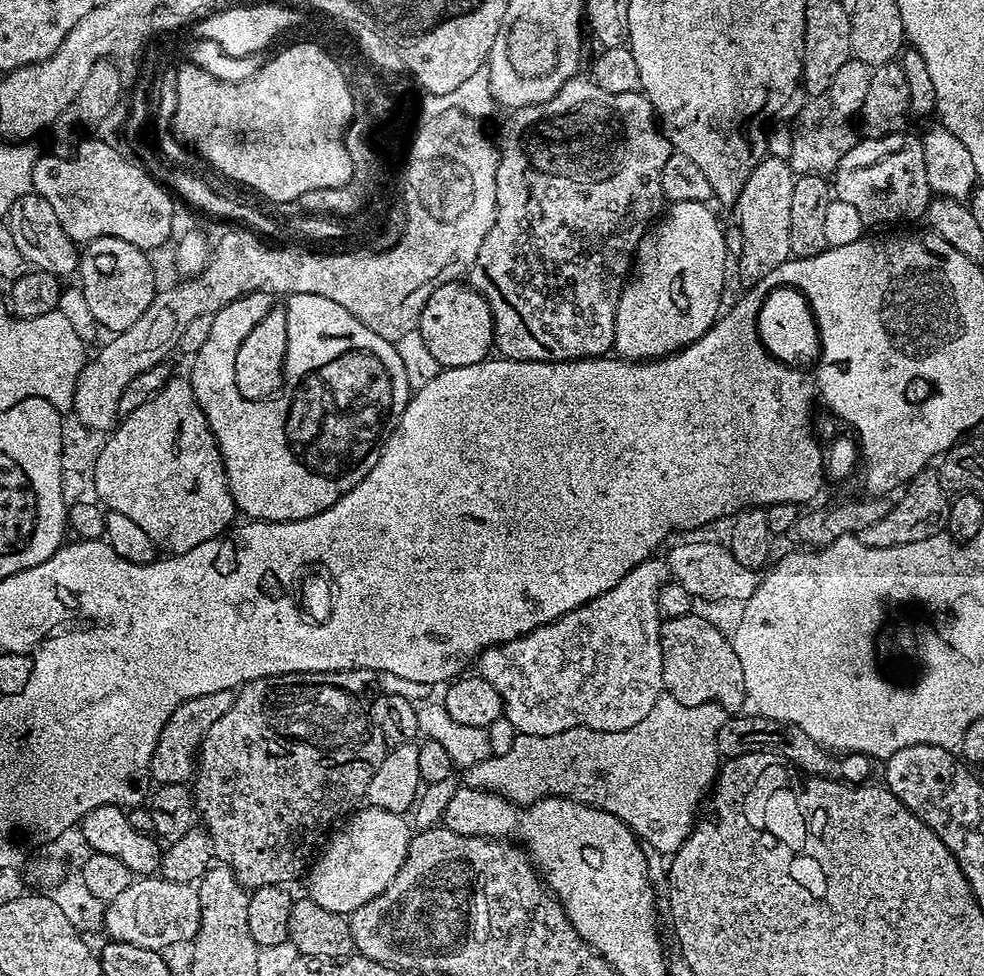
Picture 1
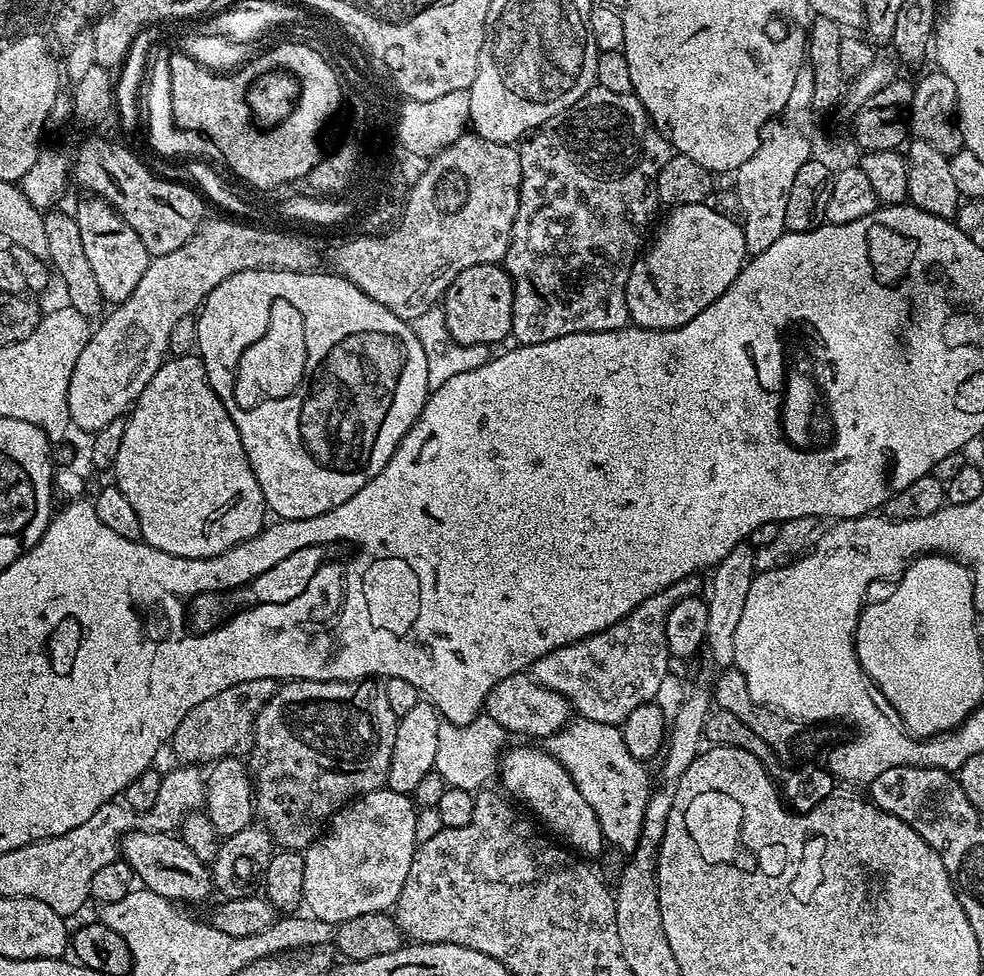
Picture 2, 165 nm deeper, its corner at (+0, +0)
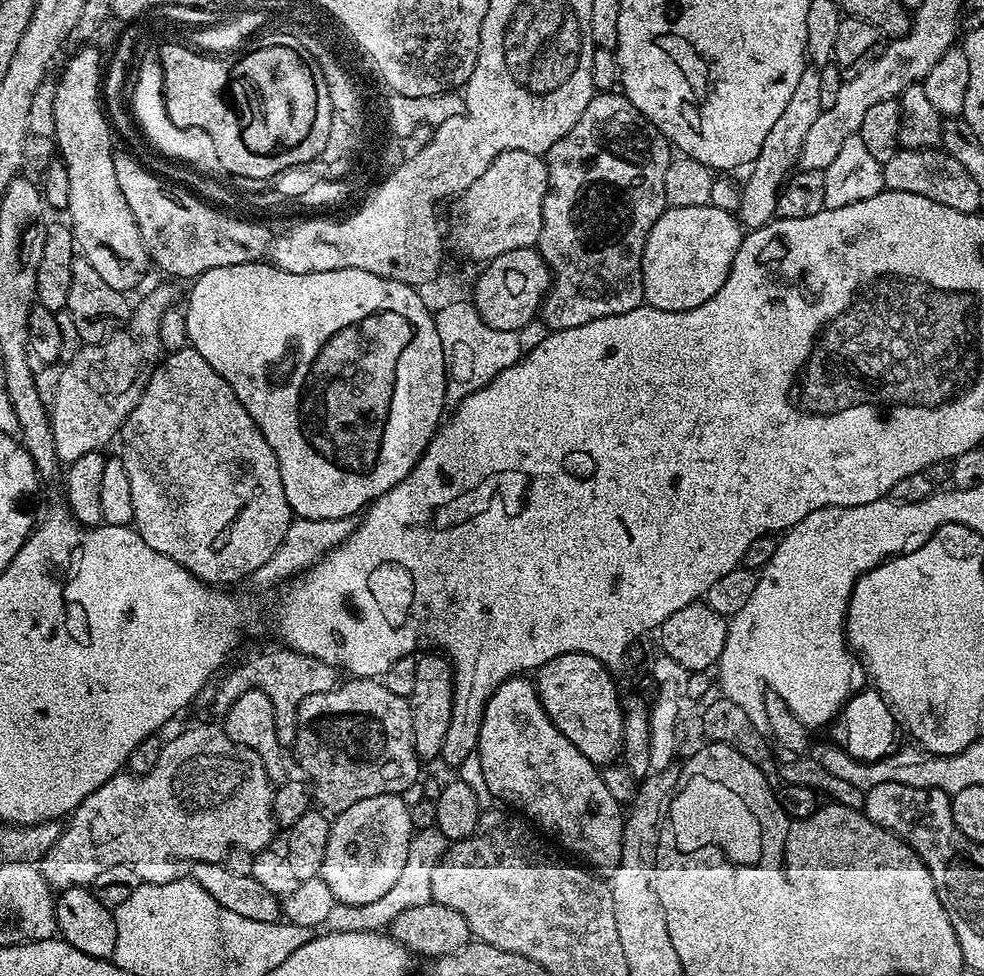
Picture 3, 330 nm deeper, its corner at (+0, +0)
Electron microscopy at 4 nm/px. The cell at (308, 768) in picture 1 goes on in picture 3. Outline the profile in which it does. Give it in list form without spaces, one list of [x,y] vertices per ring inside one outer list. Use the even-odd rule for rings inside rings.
[[[348,678],[322,694],[302,698],[296,715],[296,760],[304,767],[310,796],[328,814],[337,814],[364,798],[401,795],[420,776],[422,761],[414,750],[412,715],[405,697],[390,694],[376,678]]]

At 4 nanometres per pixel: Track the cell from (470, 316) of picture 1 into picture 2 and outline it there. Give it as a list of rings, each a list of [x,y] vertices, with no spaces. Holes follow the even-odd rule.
[[[479,264],[470,266],[470,270],[462,270],[454,282],[445,290],[442,307],[446,326],[450,334],[460,344],[486,344],[495,346],[499,340],[512,336],[512,280],[500,264]]]

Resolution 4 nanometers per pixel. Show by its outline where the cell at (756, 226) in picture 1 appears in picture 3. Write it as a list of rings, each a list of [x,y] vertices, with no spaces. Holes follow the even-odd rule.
[[[812,66],[805,67],[802,78],[798,78],[798,83],[790,94],[790,102],[786,102],[786,110],[782,110],[778,122],[774,122],[770,134],[766,134],[766,142],[762,142],[762,150],[758,150],[758,158],[752,161],[747,169],[748,177],[740,188],[738,209],[738,219],[745,229],[761,228],[764,224],[773,223],[780,189],[783,188],[784,181],[788,179],[793,169],[797,167],[802,142],[806,142],[806,133],[810,131],[810,126],[814,126],[814,118],[818,118],[818,114],[822,111],[824,107],[819,71]]]

